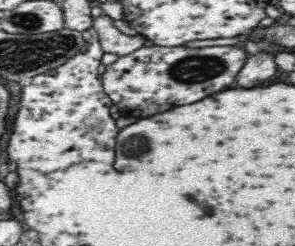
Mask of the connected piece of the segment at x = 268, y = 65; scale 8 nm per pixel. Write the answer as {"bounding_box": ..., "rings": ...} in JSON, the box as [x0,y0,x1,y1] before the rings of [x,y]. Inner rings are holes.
{"bounding_box":[236,50,278,88],"rings":[[[262,50],[246,59],[244,68],[241,68],[240,74],[236,76],[236,84],[240,88],[262,86],[276,74],[276,70],[278,70],[278,66],[274,62],[274,54]]]}

